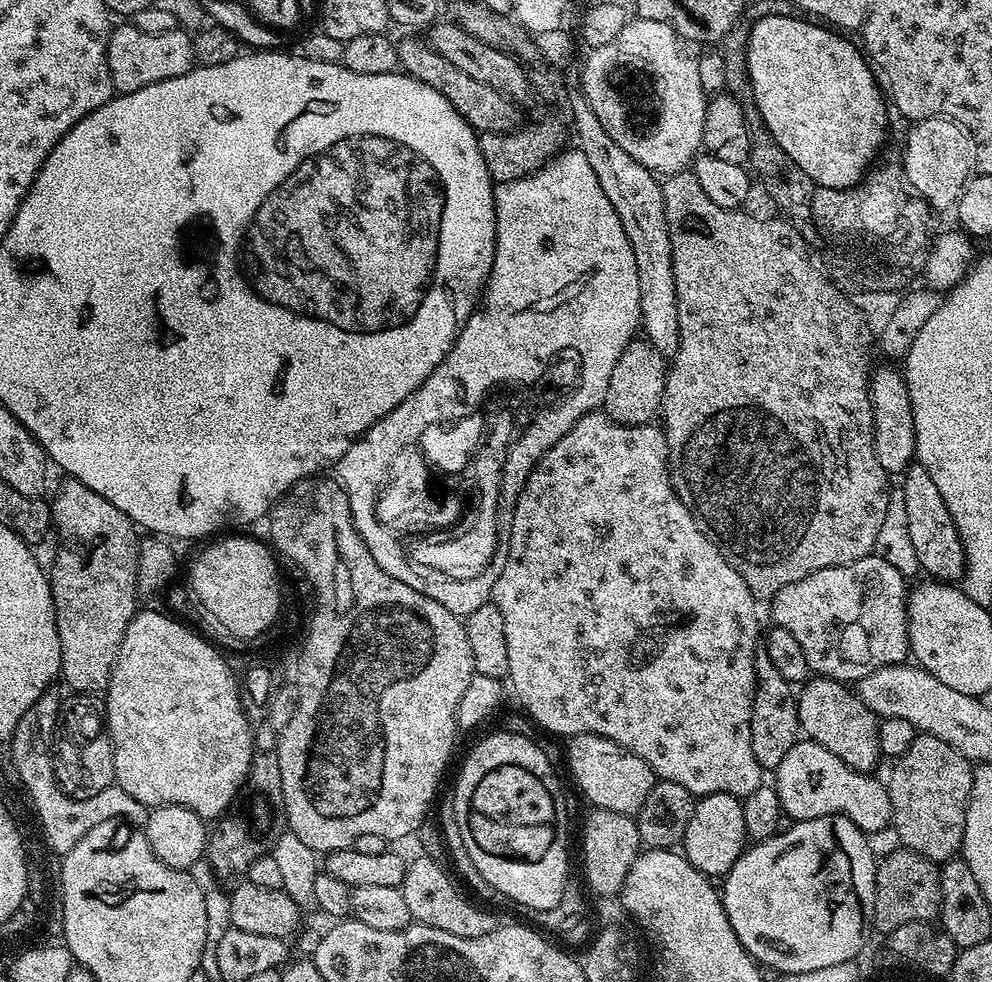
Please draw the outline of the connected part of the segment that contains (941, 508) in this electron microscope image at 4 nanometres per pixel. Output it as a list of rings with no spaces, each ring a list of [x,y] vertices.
[[[919,462],[909,465],[907,471],[903,473],[902,480],[904,480],[901,487],[906,499],[908,533],[921,569],[925,573],[928,572],[932,575],[929,577],[937,581],[957,581],[964,573],[964,565],[967,560],[957,528],[942,500],[942,494],[938,493],[938,486],[934,485],[934,480],[929,472]]]

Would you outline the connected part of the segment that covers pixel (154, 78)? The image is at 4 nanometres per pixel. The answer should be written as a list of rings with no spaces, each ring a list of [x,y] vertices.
[[[120,22],[108,33],[108,69],[117,93],[137,92],[151,84],[178,78],[192,71],[195,64],[192,36],[179,26],[166,30],[166,34],[146,34],[131,22]]]

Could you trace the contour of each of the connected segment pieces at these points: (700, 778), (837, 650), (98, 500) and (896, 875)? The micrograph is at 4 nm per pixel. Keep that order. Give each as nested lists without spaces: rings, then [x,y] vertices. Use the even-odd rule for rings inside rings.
[[[603,410],[585,412],[579,422],[565,436],[558,438],[558,442],[554,442],[554,446],[550,446],[550,450],[546,450],[546,454],[542,454],[542,458],[534,466],[530,478],[526,478],[526,486],[518,498],[516,509],[512,515],[512,531],[509,532],[506,543],[508,546],[506,566],[502,566],[502,574],[498,574],[498,582],[494,582],[491,599],[491,603],[496,604],[498,610],[502,610],[502,623],[506,626],[506,650],[510,653],[510,670],[506,680],[510,688],[510,683],[512,683],[512,688],[516,691],[521,706],[548,731],[546,733],[554,734],[550,732],[557,732],[558,735],[564,736],[563,738],[571,738],[580,735],[582,732],[593,732],[599,736],[610,738],[621,744],[626,750],[632,751],[638,758],[644,759],[659,779],[678,782],[678,786],[686,786],[697,797],[709,796],[712,792],[725,792],[731,796],[743,798],[754,794],[754,790],[758,790],[758,786],[762,783],[762,776],[760,776],[762,775],[762,769],[758,758],[754,758],[754,750],[750,746],[752,699],[756,693],[756,653],[758,651],[758,645],[756,645],[756,607],[758,607],[758,601],[755,596],[750,594],[746,582],[742,582],[738,570],[734,570],[734,566],[730,566],[730,562],[726,562],[726,558],[718,550],[718,546],[714,546],[714,542],[704,532],[703,527],[697,524],[690,514],[690,510],[680,501],[678,494],[672,489],[672,480],[668,477],[668,443],[663,431],[655,423],[618,424],[615,420],[610,419]]]
[[[875,554],[864,556],[846,566],[818,570],[782,590],[772,597],[771,623],[789,632],[802,648],[809,673],[820,678],[841,682],[858,682],[866,674],[891,664],[903,664],[909,659],[908,594],[906,577],[889,562]]]
[[[69,477],[64,479],[55,498],[52,498],[50,507],[52,510],[52,521],[54,532],[58,534],[58,550],[54,558],[52,568],[49,567],[48,577],[51,586],[52,601],[55,604],[55,618],[58,626],[59,646],[60,646],[60,670],[61,679],[72,688],[73,693],[91,695],[100,694],[107,691],[108,684],[112,680],[113,666],[116,664],[117,654],[120,652],[122,638],[128,628],[129,622],[135,616],[138,605],[136,605],[136,596],[138,597],[137,579],[138,579],[138,549],[139,539],[136,538],[137,529],[132,520],[124,511],[118,510],[108,499],[102,498],[94,490],[90,490],[84,483]]]
[[[903,846],[881,859],[876,866],[874,914],[871,923],[881,934],[898,930],[906,922],[932,922],[939,917],[942,906],[942,882],[937,861],[912,852]]]

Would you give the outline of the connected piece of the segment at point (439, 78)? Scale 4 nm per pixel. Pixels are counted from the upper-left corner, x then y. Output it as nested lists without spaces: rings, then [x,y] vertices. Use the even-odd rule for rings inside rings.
[[[408,34],[405,40],[402,38],[396,40],[396,49],[398,50],[398,62],[400,68],[407,75],[413,76],[418,82],[430,86],[442,94],[462,114],[462,118],[471,128],[475,128],[477,133],[481,132],[514,132],[521,127],[520,120],[521,109],[513,102],[508,100],[498,90],[493,90],[490,86],[485,86],[483,82],[478,82],[475,78],[470,78],[470,74],[462,74],[458,66],[446,62],[442,54],[438,54],[428,45],[427,39],[420,40],[416,34]]]

